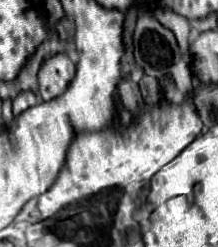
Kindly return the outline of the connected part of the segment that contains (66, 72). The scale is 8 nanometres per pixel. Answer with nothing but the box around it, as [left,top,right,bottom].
[39,53,75,101]

